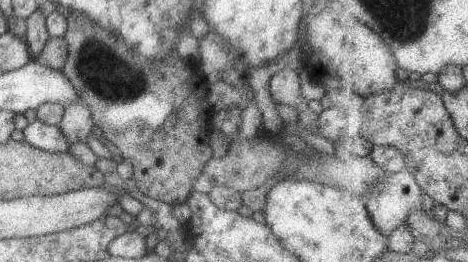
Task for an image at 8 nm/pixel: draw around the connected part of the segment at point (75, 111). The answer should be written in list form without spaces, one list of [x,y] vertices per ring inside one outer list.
[[[75,102],[64,108],[64,114],[58,126],[71,145],[75,142],[87,141],[92,136],[95,125],[87,105],[83,102]]]

